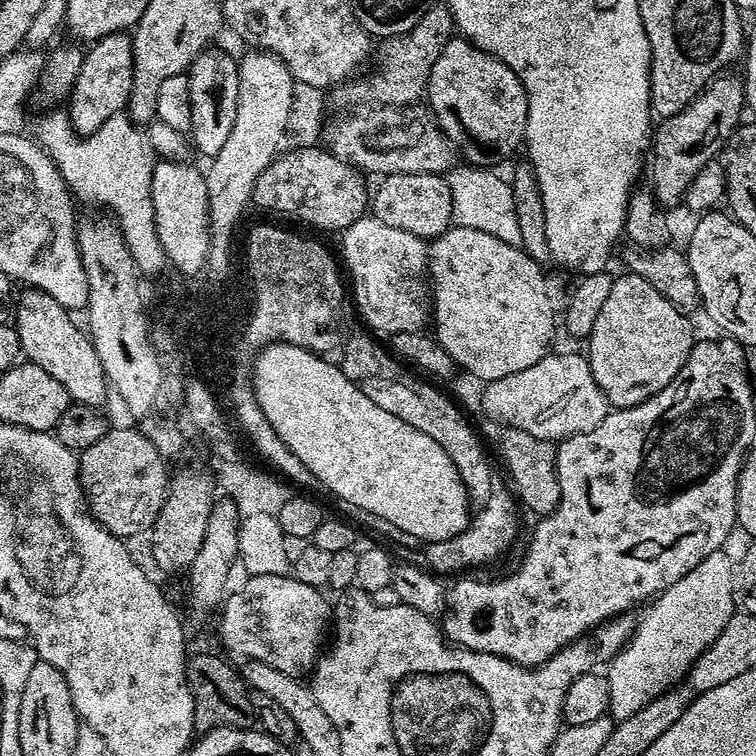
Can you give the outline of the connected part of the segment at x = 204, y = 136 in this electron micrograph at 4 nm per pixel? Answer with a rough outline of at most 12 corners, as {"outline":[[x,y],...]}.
{"outline":[[205,50],[186,73],[190,139],[207,158],[238,118],[240,69]]}

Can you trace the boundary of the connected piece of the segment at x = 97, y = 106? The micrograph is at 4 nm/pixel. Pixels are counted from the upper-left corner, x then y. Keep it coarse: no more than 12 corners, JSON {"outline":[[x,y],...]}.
{"outline":[[131,35],[84,52],[66,104],[81,138],[127,109]]}

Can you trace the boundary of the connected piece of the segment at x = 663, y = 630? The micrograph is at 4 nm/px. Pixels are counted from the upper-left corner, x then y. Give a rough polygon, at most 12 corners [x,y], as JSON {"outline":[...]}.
{"outline":[[721,550],[607,665],[617,721],[681,683],[738,608]]}

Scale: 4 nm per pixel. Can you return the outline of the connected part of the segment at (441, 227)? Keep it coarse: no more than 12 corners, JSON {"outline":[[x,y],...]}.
{"outline":[[443,175],[379,181],[370,212],[431,242],[453,227]]}

